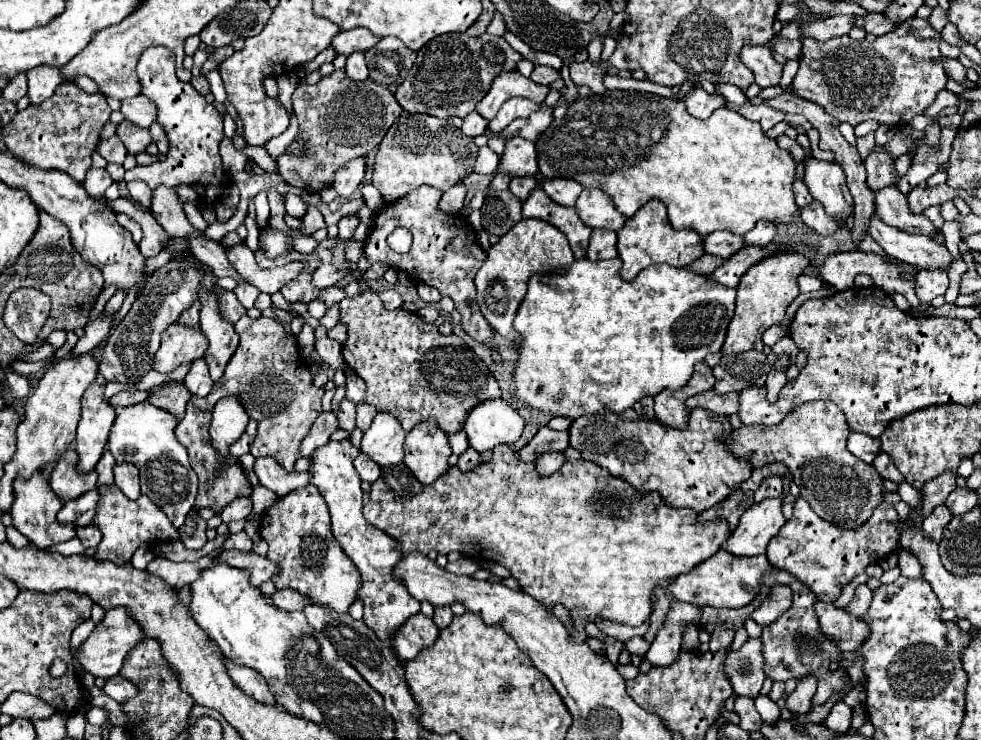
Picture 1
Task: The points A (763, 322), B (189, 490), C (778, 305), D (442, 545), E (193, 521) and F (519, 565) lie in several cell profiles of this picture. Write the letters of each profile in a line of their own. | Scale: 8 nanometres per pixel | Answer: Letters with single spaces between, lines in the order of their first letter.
A C
B
D F
E

